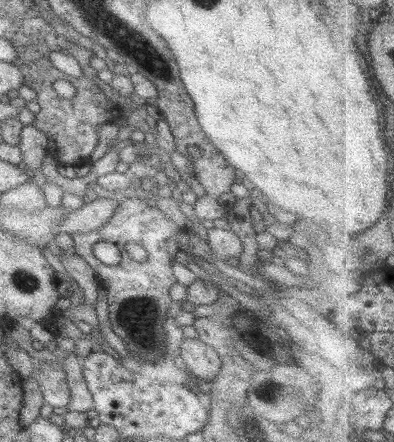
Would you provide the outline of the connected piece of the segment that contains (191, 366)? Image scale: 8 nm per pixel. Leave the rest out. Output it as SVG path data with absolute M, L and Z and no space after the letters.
M184 338L179 355L190 375L201 383L209 383L221 369L222 362L215 349L197 338Z

